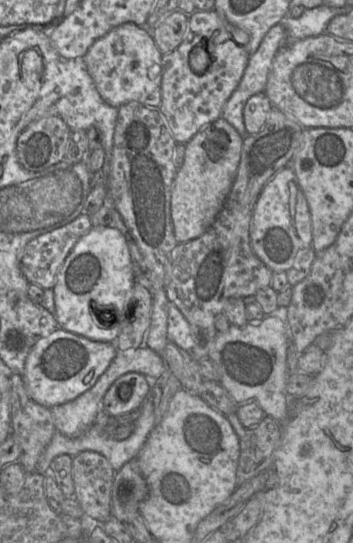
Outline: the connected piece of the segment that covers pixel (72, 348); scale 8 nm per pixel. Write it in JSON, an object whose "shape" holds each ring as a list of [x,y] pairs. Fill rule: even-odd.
{"shape":[[[58,328],[47,337],[37,338],[30,350],[22,379],[29,397],[47,408],[67,403],[89,390],[117,354],[113,343],[96,342]]]}

